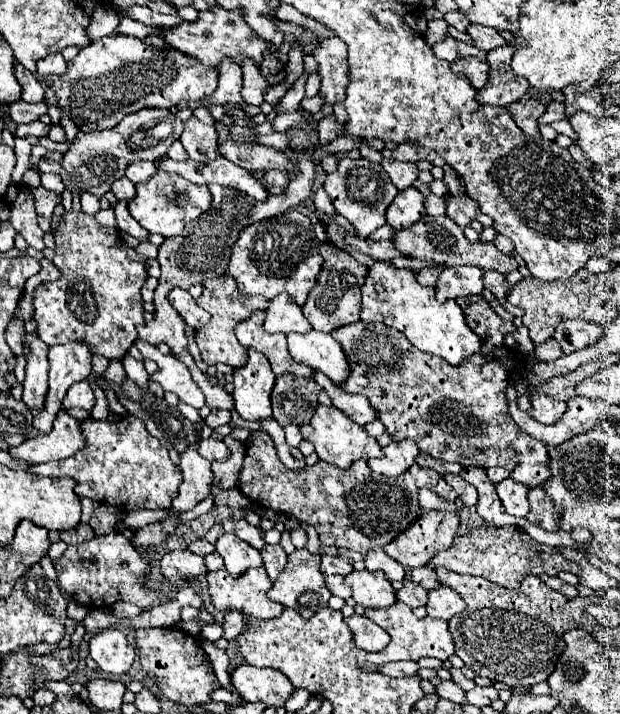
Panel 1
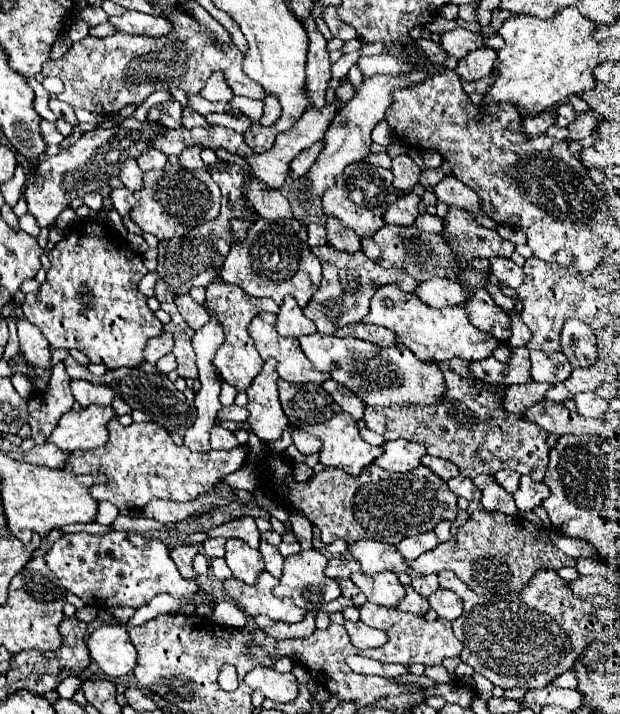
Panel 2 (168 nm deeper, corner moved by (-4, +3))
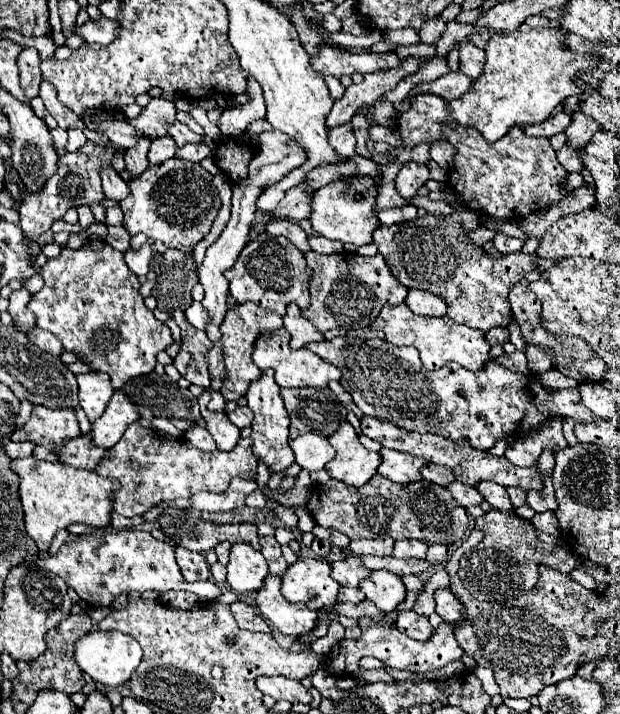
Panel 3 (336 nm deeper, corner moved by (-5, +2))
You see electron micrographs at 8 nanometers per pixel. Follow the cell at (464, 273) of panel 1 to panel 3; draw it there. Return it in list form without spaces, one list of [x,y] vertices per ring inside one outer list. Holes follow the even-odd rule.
[[[410,290],[406,304],[410,310],[414,310],[414,314],[420,316],[446,316],[448,312],[448,304],[444,302],[444,298],[426,290]]]

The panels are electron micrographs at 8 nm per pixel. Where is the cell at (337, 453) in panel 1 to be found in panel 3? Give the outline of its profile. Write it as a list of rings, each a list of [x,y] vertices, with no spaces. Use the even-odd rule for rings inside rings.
[[[342,422],[340,428],[328,436],[328,442],[336,450],[336,456],[326,466],[330,478],[342,480],[350,486],[364,486],[364,482],[376,474],[382,456],[360,444],[350,422]]]

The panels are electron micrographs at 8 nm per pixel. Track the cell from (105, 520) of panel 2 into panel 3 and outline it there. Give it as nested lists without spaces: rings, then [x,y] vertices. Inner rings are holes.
[[[112,512],[112,520],[110,520],[110,526],[116,528],[116,530],[124,530],[124,528],[134,528],[134,526],[140,526],[144,524],[144,520],[140,516],[134,516],[134,518],[124,518],[116,512]]]

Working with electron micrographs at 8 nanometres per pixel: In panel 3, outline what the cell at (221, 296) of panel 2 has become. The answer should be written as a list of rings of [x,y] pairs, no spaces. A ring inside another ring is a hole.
[[[252,302],[236,304],[234,308],[230,308],[226,312],[226,318],[224,318],[222,326],[220,326],[222,344],[224,344],[224,362],[226,362],[226,382],[224,382],[222,390],[220,390],[220,394],[226,400],[240,400],[248,392],[248,384],[262,376],[260,368],[252,362],[254,340],[262,332],[270,332],[270,330],[276,330],[280,326],[282,326],[282,316],[280,314],[274,314],[272,310],[266,310],[266,308],[256,306]]]

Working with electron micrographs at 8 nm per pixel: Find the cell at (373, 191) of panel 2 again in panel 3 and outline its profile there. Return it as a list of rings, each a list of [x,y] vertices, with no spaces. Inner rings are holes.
[[[354,176],[354,178],[338,178],[324,188],[314,192],[312,202],[312,228],[326,236],[328,240],[350,242],[354,246],[364,246],[372,242],[372,232],[380,226],[380,220],[374,212],[378,196],[378,186],[372,176]]]

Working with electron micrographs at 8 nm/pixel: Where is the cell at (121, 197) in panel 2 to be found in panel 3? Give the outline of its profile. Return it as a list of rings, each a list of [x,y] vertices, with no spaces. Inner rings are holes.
[[[104,168],[100,176],[102,176],[102,188],[104,188],[106,198],[116,200],[116,202],[122,202],[130,194],[128,184],[116,174],[114,168]]]

